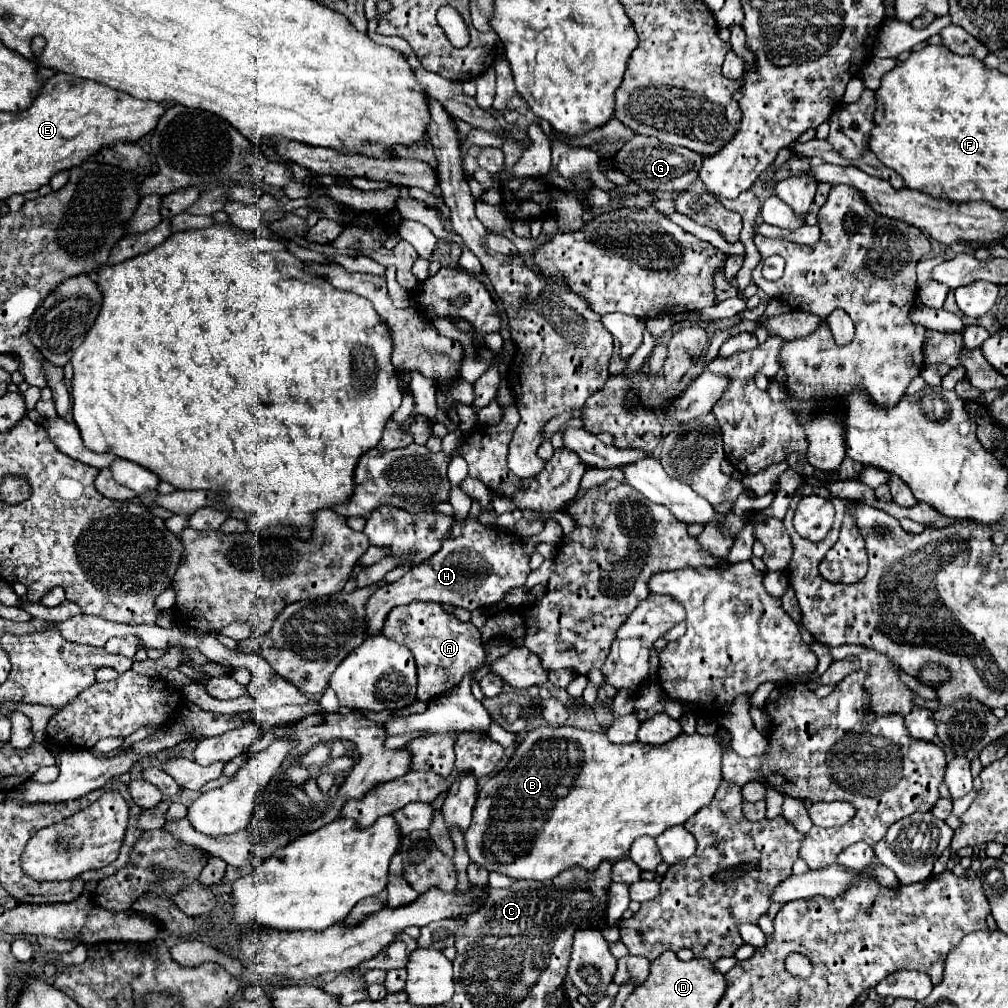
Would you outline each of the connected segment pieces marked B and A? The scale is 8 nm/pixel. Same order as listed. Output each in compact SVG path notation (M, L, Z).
M546 725L546 727L530 729L524 735L524 739L518 743L518 747L516 747L512 759L506 763L506 767L500 773L496 773L494 777L490 777L478 793L472 823L464 833L468 855L474 863L478 863L484 869L504 873L504 875L516 877L516 879L546 881L546 879L552 879L560 871L564 871L568 867L574 867L574 865L582 865L586 869L596 869L600 865L600 861L604 861L604 859L616 861L616 859L624 857L628 853L630 845L638 837L644 837L644 835L658 837L668 827L684 825L694 813L698 813L698 809L702 809L702 805L706 805L714 799L714 793L724 779L720 765L722 765L722 743L720 743L718 735L680 733L674 741L668 741L666 745L642 745L640 741L626 743L626 745L616 745L606 737L606 733L592 733L592 731L584 731L584 729L578 729L578 727L570 727L570 725L560 725L560 727Z
M408 603L394 607L386 621L382 633L396 643L408 645L414 653L416 669L418 669L418 701L432 701L434 697L454 689L466 673L476 673L486 663L486 649L480 641L480 631L468 621L456 619L452 613L444 611L442 605L434 603Z

